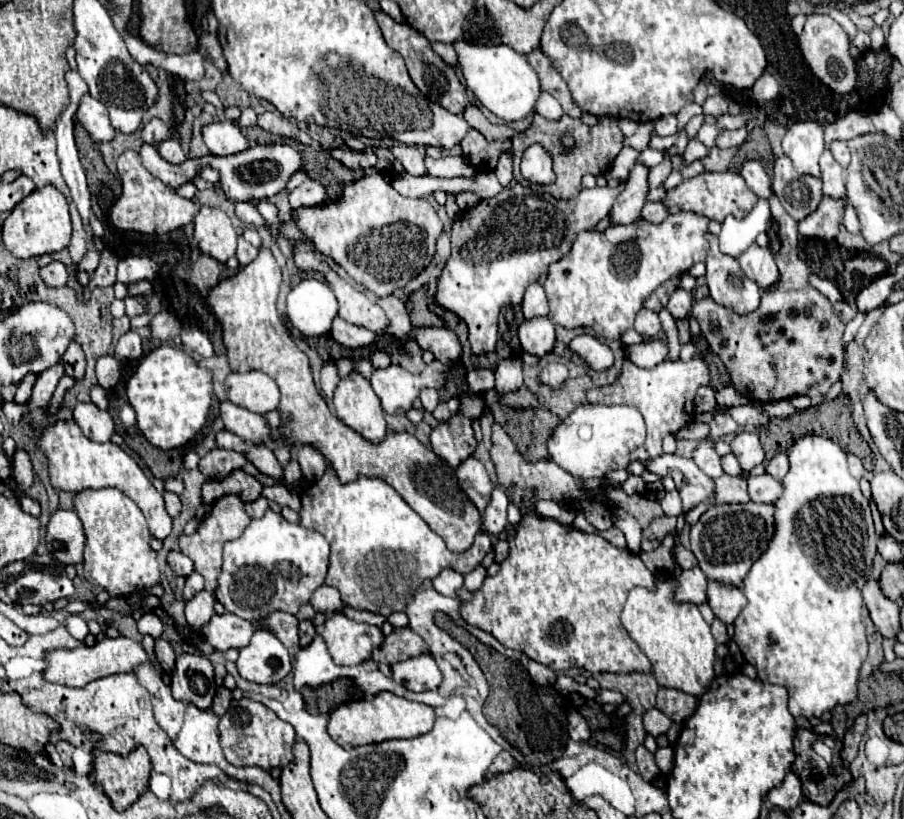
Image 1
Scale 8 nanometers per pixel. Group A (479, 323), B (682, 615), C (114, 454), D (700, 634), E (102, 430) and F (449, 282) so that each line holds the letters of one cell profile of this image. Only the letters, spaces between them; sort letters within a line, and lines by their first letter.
A F
B D
C
E

